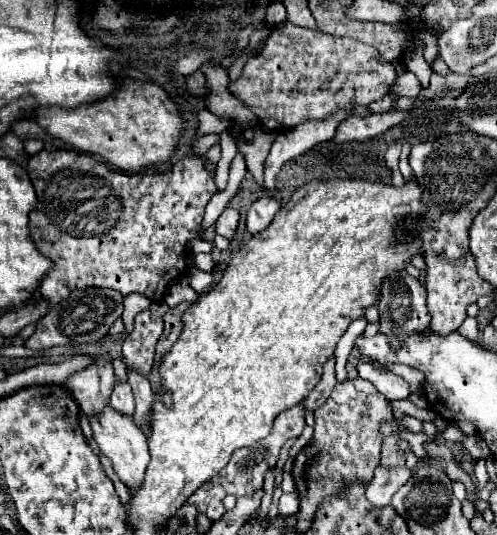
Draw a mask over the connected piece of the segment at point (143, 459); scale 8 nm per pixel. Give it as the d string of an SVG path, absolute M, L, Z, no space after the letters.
M106 406L98 418L90 420L90 426L94 430L94 440L100 448L100 452L112 460L112 468L114 468L116 476L120 478L120 482L126 484L126 488L130 492L142 488L144 470L150 462L150 454L148 454L148 442L146 442L144 434L138 430L138 426L134 424L134 420L128 416L122 416L116 410L112 410L110 406Z

